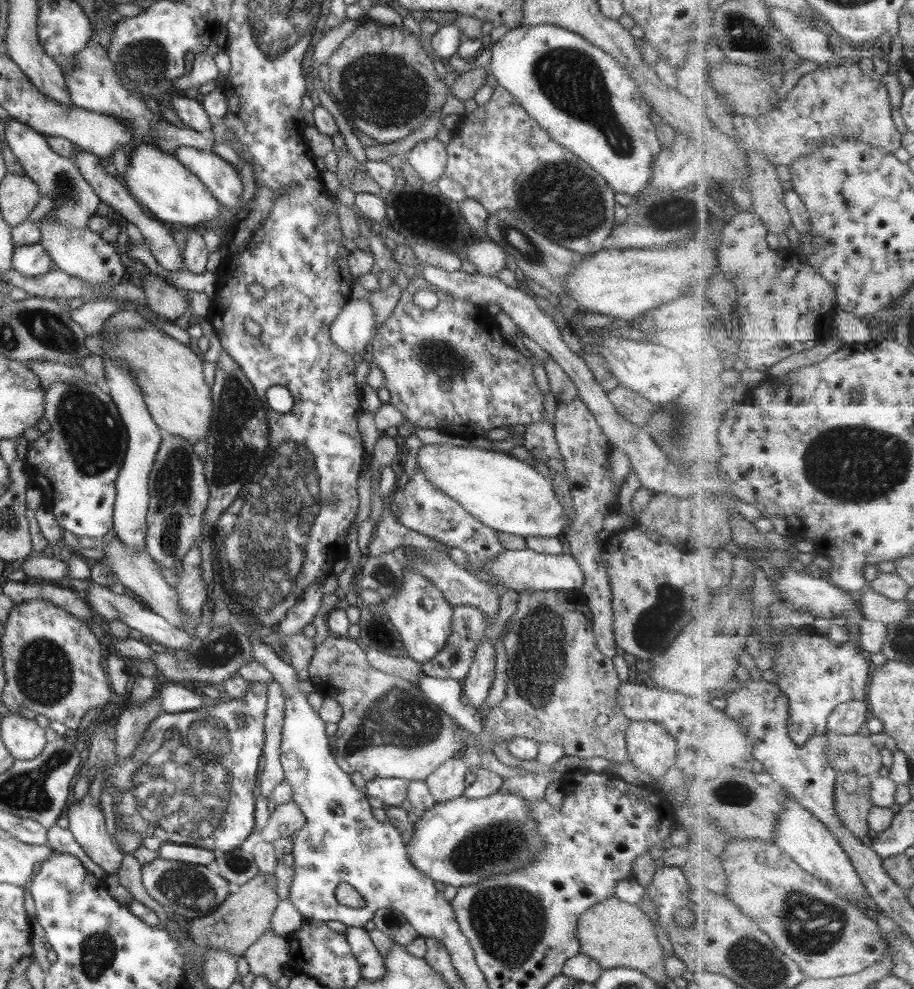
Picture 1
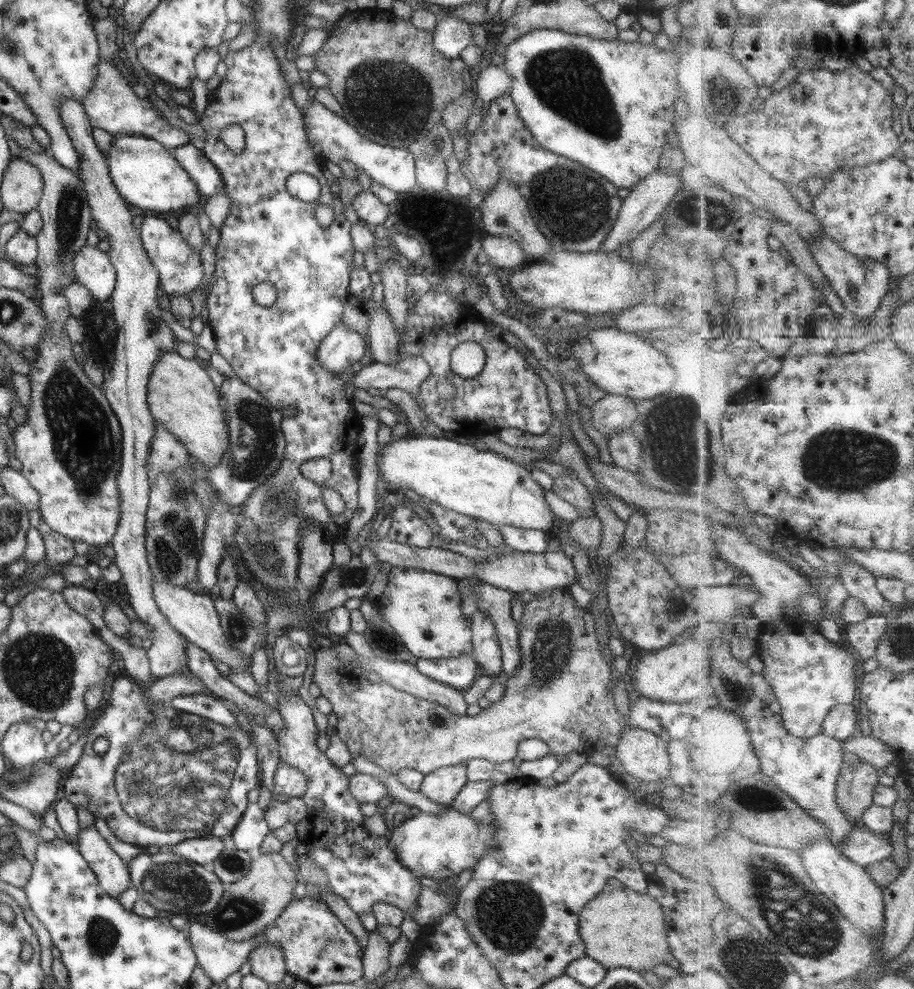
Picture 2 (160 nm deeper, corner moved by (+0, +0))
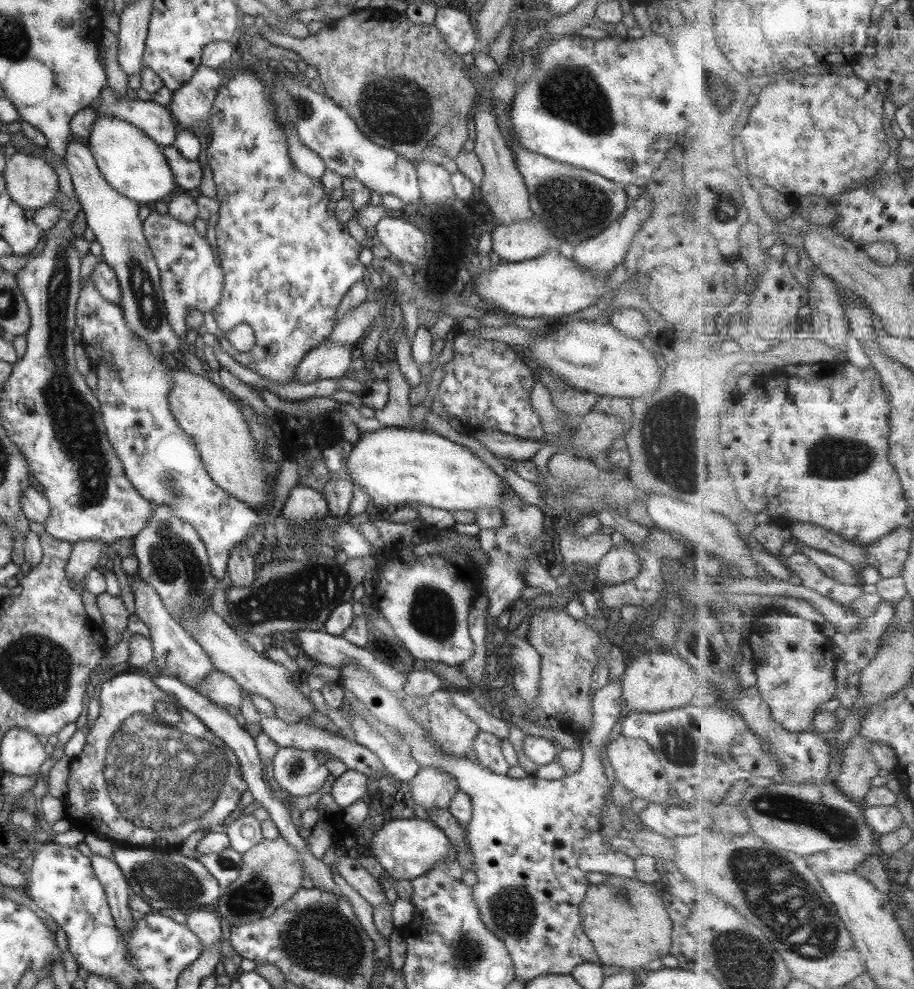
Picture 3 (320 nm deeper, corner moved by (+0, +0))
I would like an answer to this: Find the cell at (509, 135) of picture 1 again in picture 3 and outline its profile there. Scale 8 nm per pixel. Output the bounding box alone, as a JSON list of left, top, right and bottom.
[505,116,629,247]

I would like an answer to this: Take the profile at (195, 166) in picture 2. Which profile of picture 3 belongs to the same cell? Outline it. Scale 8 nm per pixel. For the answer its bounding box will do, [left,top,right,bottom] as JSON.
[160,145,201,191]

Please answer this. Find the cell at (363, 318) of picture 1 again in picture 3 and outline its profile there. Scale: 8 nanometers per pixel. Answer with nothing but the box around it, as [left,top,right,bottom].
[292,341,353,384]

